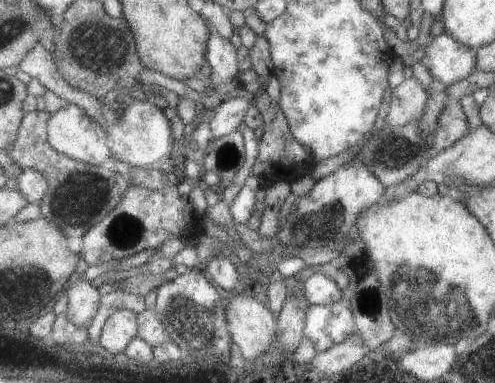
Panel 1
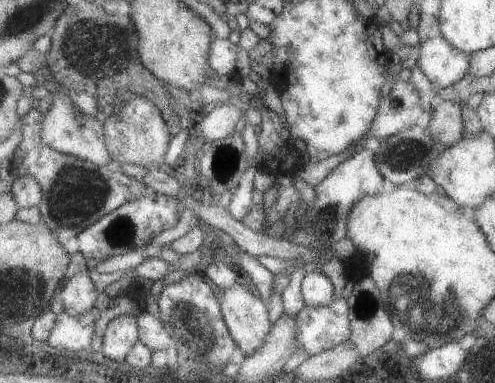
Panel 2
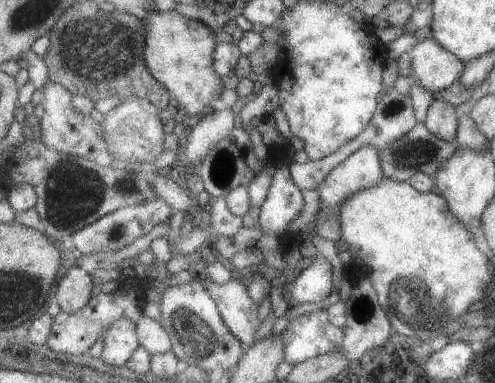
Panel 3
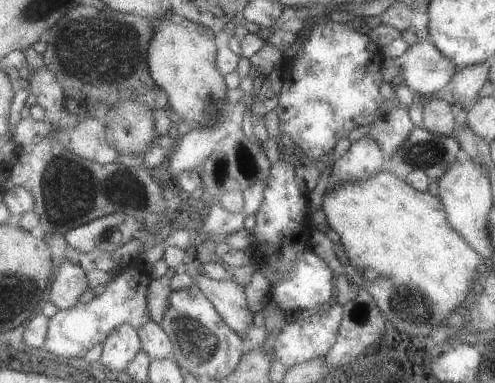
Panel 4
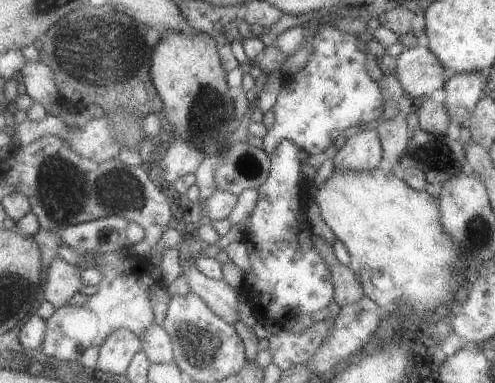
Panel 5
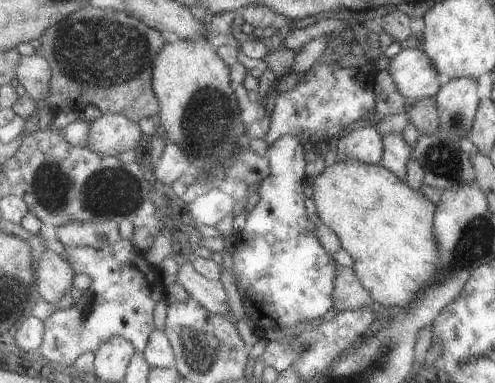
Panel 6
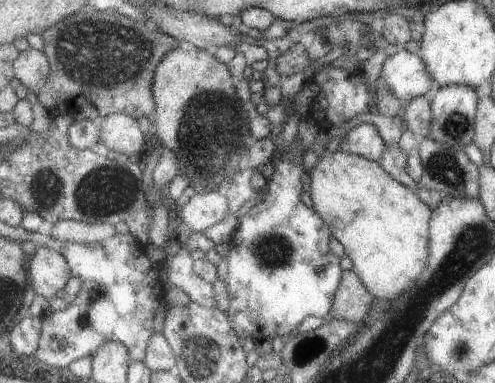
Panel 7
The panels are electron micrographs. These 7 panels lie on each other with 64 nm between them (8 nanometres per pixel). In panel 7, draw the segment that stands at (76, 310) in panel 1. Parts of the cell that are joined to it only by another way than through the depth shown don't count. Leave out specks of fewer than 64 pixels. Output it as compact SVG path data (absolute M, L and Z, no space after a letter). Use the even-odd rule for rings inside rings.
M39 246L37 254L27 266L31 270L31 284L35 294L43 296L47 302L55 296L61 296L63 288L73 276L65 254L47 246Z

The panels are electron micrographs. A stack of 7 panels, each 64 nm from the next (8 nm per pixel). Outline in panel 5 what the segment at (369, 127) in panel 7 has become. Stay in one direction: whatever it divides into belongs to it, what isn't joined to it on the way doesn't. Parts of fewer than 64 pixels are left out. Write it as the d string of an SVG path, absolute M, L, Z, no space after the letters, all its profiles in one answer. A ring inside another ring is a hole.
M377 130L361 132L345 142L341 150L337 150L335 168L347 168L347 170L373 170L379 166L385 166L385 152L383 152L383 140Z

